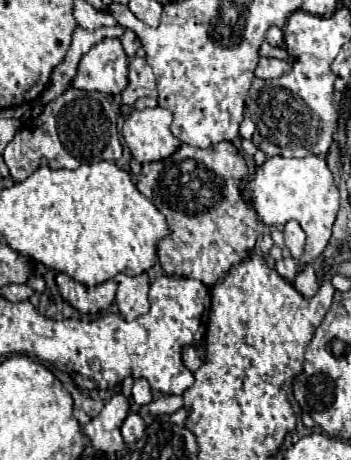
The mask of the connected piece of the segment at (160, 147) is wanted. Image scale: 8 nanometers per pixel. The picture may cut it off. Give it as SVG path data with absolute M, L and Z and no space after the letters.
M163 107L133 111L123 125L123 139L139 163L171 157L181 141L171 133L173 113Z

